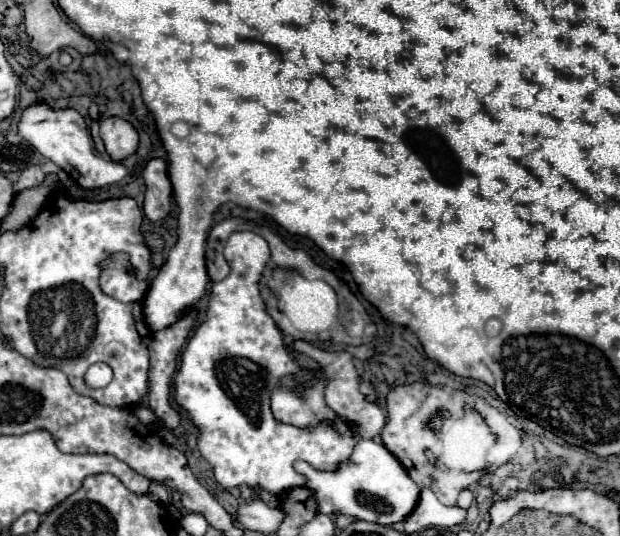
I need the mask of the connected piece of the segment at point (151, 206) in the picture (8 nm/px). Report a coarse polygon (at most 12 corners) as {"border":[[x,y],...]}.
{"border":[[151,159],[143,171],[143,213],[159,221],[171,211],[171,179],[165,159]]}

